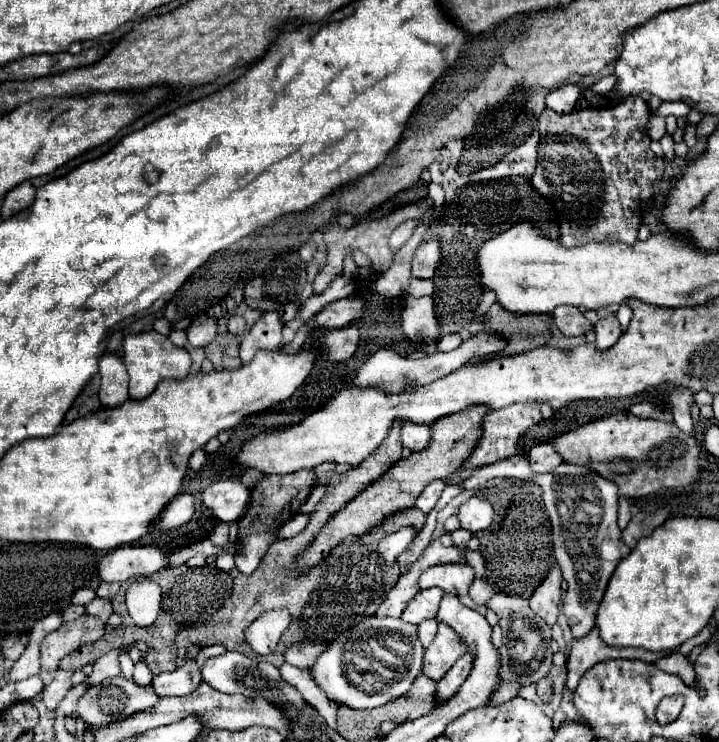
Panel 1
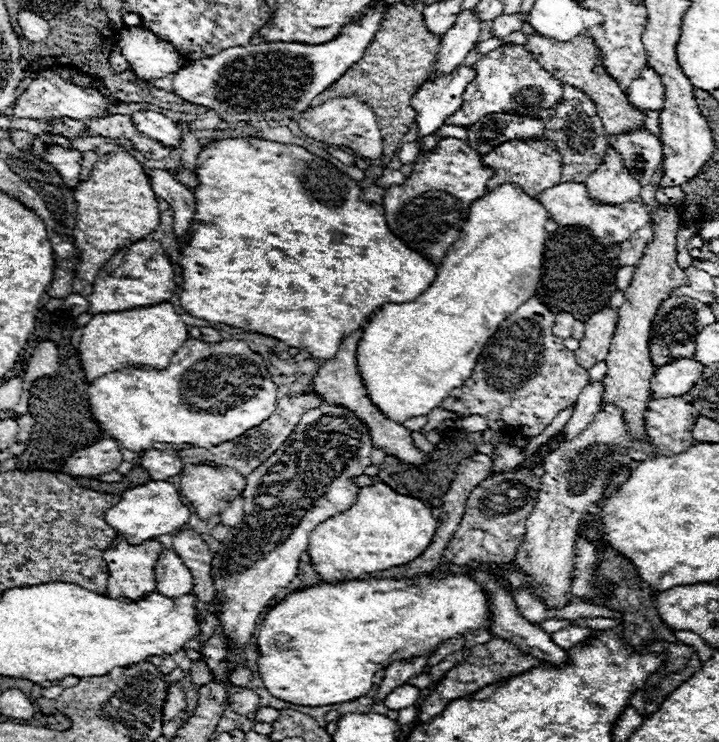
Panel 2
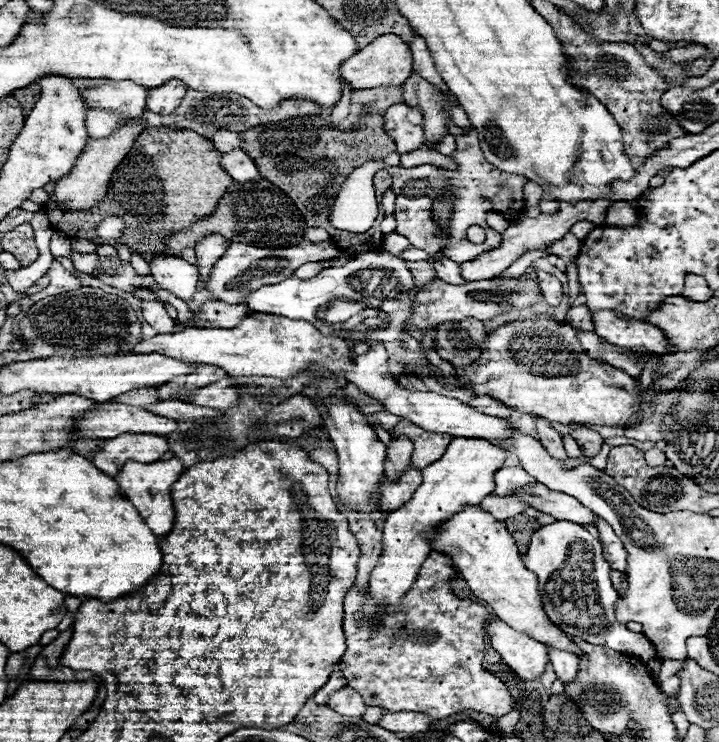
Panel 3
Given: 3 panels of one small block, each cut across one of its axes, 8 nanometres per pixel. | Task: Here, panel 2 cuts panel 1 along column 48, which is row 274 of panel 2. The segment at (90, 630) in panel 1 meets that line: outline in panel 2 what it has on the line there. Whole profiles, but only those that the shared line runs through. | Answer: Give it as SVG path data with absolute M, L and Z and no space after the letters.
M658 206L648 208L652 214L654 224L654 238L648 242L644 256L636 264L636 272L632 276L630 286L624 290L626 302L618 308L618 324L614 330L614 338L610 342L610 350L606 356L608 372L604 378L604 404L618 404L622 412L626 412L626 424L634 436L646 436L644 430L644 412L650 398L650 378L654 376L656 368L650 360L648 340L652 318L658 310L658 304L670 296L670 292L686 282L684 272L676 262L676 232L680 222L680 208L678 206Z

